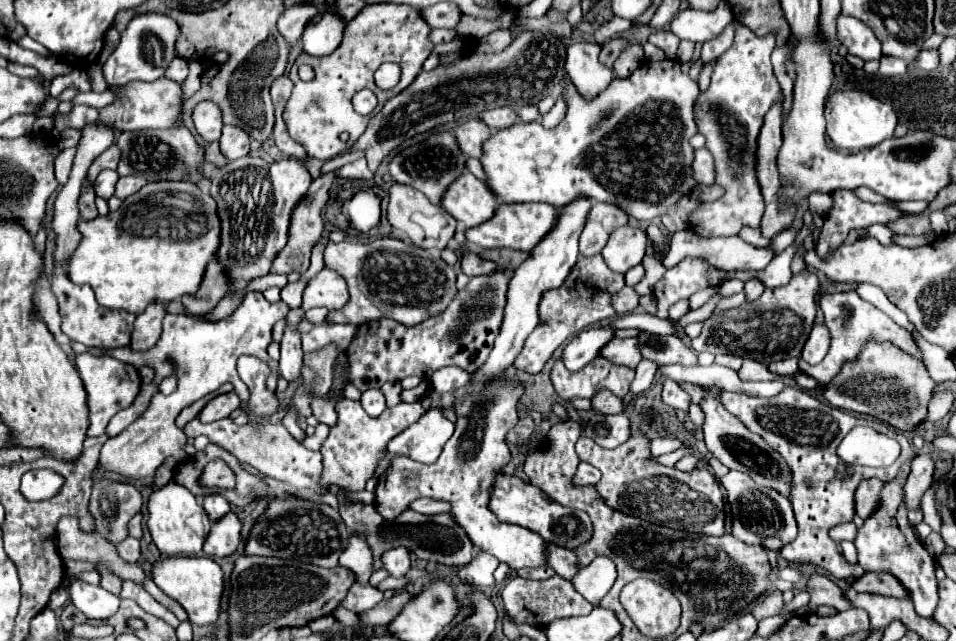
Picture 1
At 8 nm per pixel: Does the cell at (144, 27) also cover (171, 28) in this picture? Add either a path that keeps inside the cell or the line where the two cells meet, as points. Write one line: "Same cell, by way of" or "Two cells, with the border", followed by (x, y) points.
Same cell, by way of (158, 24)

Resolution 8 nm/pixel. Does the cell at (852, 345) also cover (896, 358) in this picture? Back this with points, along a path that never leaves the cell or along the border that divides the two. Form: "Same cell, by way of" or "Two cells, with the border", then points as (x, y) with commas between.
Two cells, with the border (841, 371), (846, 363), (856, 362), (863, 348), (871, 342), (875, 344), (893, 343), (902, 351), (914, 355), (914, 357), (923, 362)

